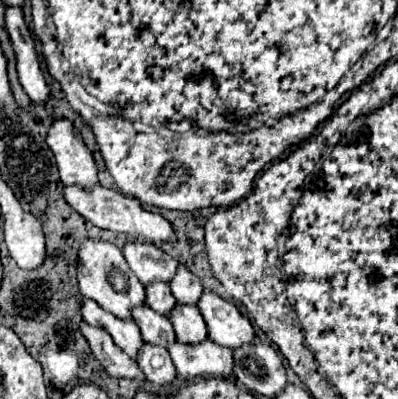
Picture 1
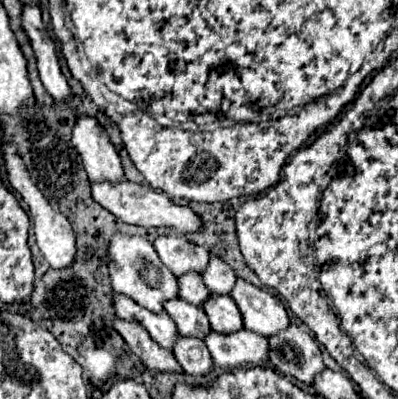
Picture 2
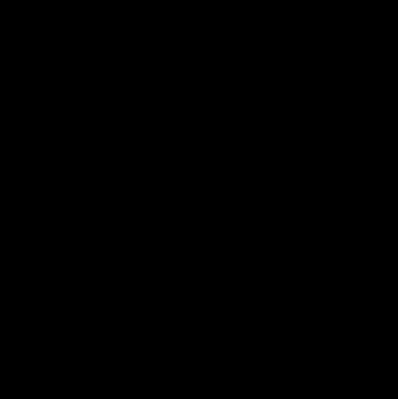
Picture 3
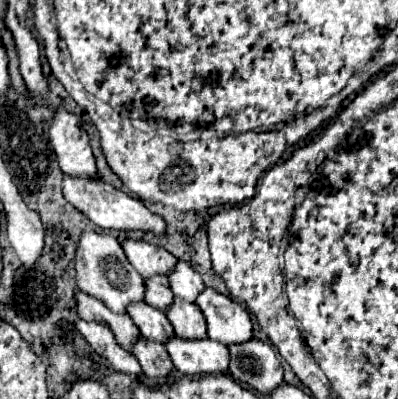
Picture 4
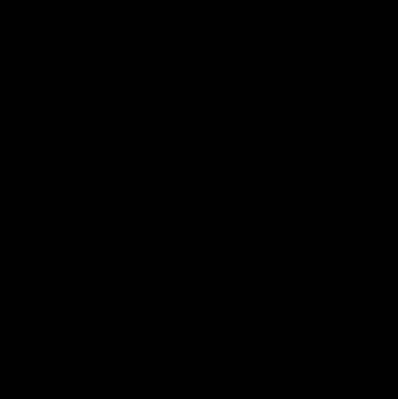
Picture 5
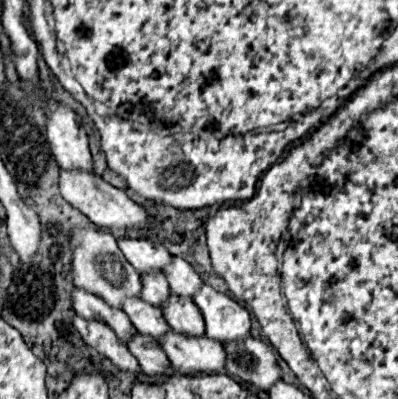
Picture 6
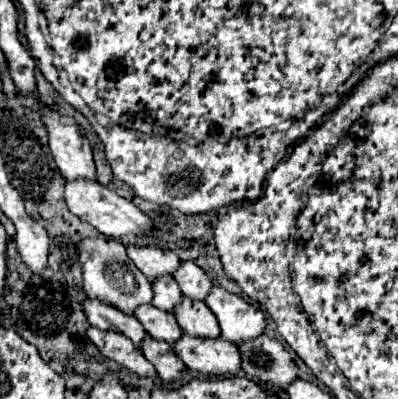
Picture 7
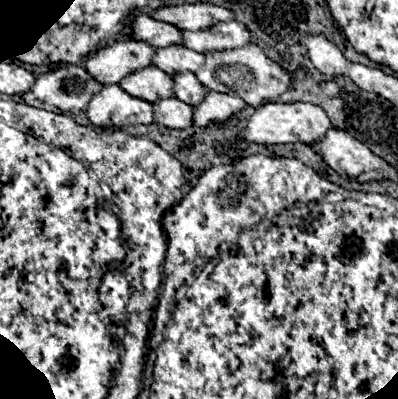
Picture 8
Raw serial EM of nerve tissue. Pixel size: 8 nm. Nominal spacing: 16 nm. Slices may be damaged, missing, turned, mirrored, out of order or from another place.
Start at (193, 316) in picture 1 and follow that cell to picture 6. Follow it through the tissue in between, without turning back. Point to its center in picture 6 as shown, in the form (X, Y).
(184, 317)

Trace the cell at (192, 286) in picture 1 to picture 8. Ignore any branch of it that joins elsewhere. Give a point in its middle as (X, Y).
(168, 111)

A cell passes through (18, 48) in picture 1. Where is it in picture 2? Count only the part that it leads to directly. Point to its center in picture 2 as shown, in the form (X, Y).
(49, 67)

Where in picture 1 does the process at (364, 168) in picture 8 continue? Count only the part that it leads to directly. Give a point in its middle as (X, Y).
(77, 163)

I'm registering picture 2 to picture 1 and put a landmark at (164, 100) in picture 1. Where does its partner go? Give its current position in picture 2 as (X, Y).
(188, 93)

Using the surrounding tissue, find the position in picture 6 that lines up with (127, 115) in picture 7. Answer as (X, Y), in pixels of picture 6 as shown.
(125, 106)

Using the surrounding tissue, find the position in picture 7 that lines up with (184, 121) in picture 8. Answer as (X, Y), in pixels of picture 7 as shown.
(186, 267)

